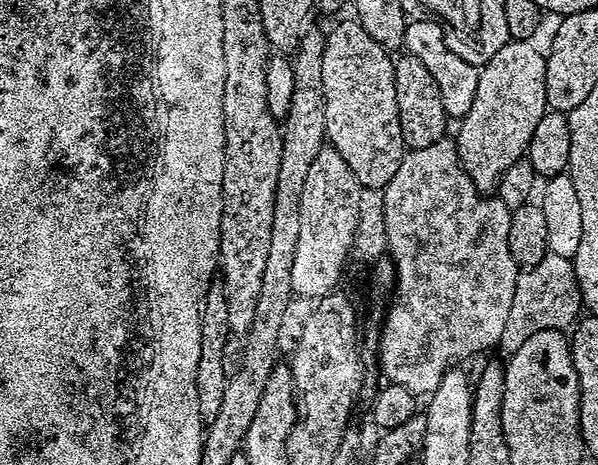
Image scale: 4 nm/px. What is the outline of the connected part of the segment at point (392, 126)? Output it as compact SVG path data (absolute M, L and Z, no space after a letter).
M328 34L317 86L323 104L323 134L329 147L339 154L352 180L372 187L375 193L382 192L405 154L403 138L399 136L392 68L366 55L349 36Z

